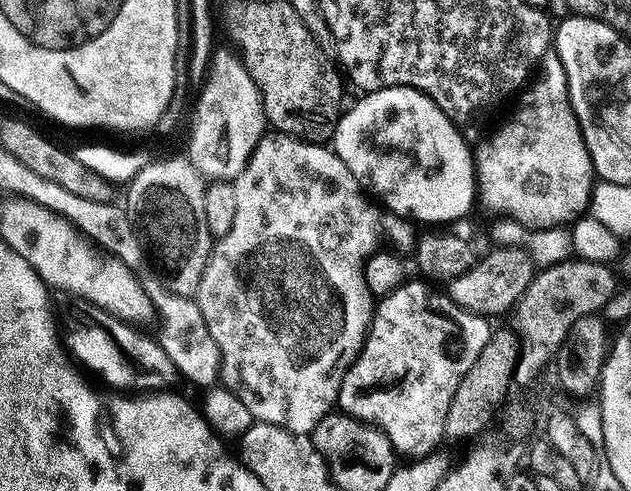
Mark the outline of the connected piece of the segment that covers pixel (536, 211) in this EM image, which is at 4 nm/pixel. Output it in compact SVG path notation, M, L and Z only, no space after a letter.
M549 54L544 57L539 76L540 80L533 79L519 93L520 105L517 106L512 120L506 121L492 137L489 135L475 145L476 187L479 203L484 203L490 211L496 212L492 214L507 214L511 219L530 228L555 228L575 221L583 213L580 211L589 207L594 173L580 123L572 109L568 78L559 55Z

